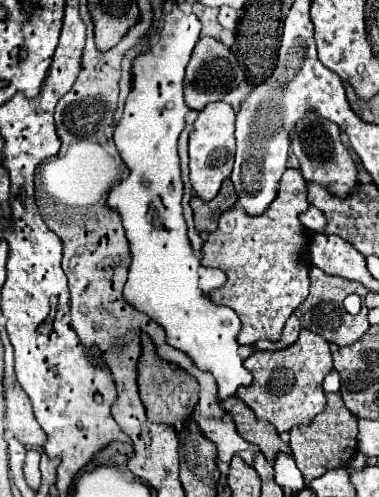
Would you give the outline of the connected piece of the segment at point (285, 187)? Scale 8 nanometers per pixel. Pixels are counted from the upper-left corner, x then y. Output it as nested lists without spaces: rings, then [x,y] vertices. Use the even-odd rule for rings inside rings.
[[[299,169],[283,173],[277,199],[259,217],[249,217],[241,205],[225,211],[219,217],[219,227],[211,233],[201,249],[203,267],[225,271],[227,281],[209,299],[217,305],[231,307],[241,319],[239,345],[251,345],[259,339],[277,341],[287,317],[309,295],[309,239],[303,231],[299,215],[309,209],[305,179]]]

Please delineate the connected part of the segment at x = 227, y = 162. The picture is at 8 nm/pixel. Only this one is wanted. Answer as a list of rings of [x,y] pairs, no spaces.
[[[217,101],[217,103],[209,103],[205,105],[203,111],[199,111],[195,123],[193,123],[193,131],[189,133],[189,169],[191,169],[191,185],[197,197],[211,201],[217,193],[221,183],[231,175],[233,169],[233,157],[235,157],[235,111],[229,103]]]

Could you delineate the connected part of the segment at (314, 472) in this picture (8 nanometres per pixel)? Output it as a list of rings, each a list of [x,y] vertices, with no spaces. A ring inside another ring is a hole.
[[[327,393],[327,407],[321,415],[313,419],[313,423],[293,427],[291,435],[291,451],[297,467],[301,469],[305,481],[313,481],[325,475],[331,469],[345,467],[347,459],[355,455],[357,449],[357,417],[343,405],[339,393]]]

